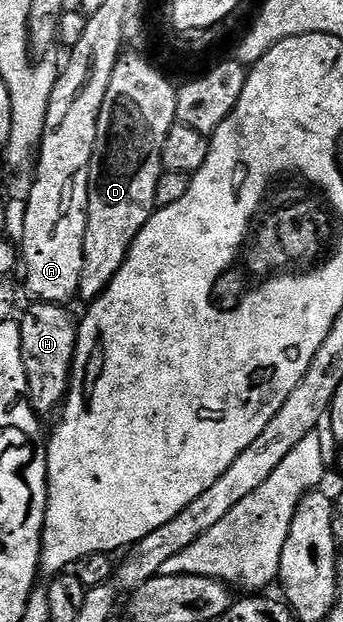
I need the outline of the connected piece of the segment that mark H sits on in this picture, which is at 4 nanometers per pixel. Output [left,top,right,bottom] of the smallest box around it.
[18,304,79,418]

